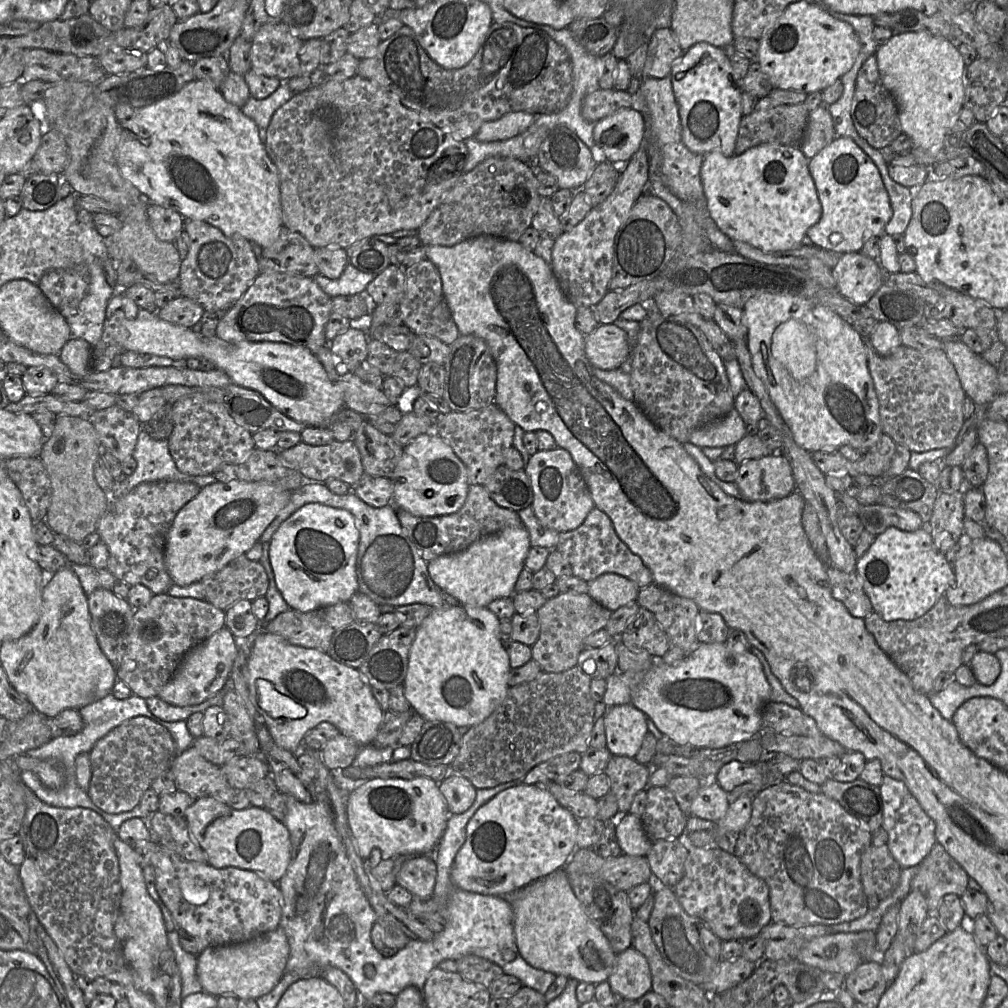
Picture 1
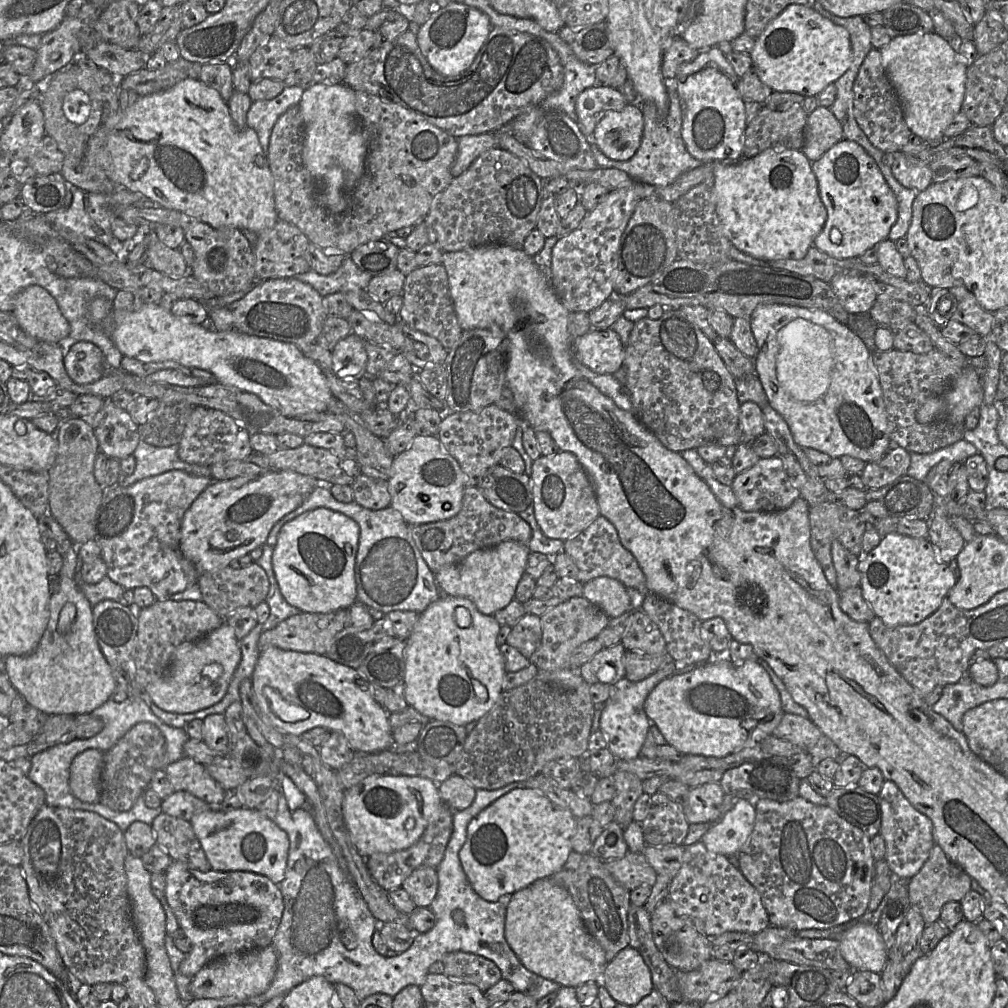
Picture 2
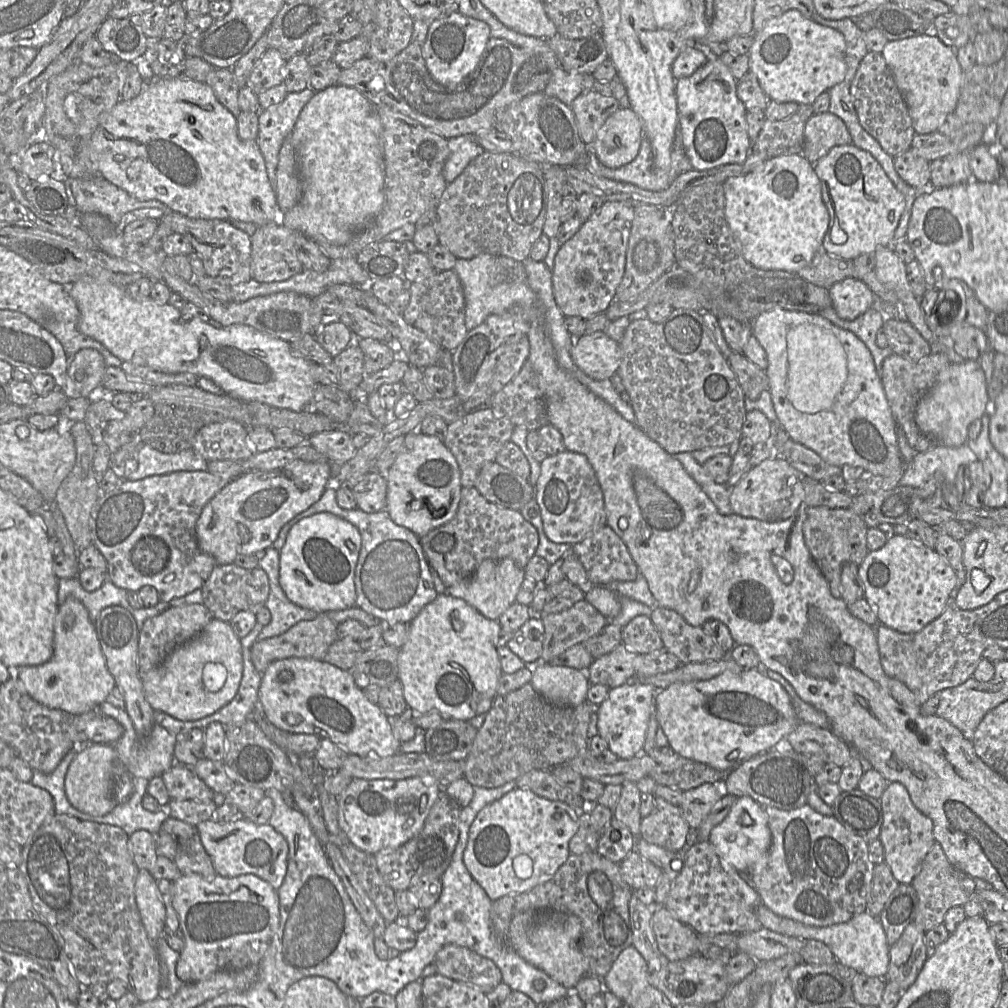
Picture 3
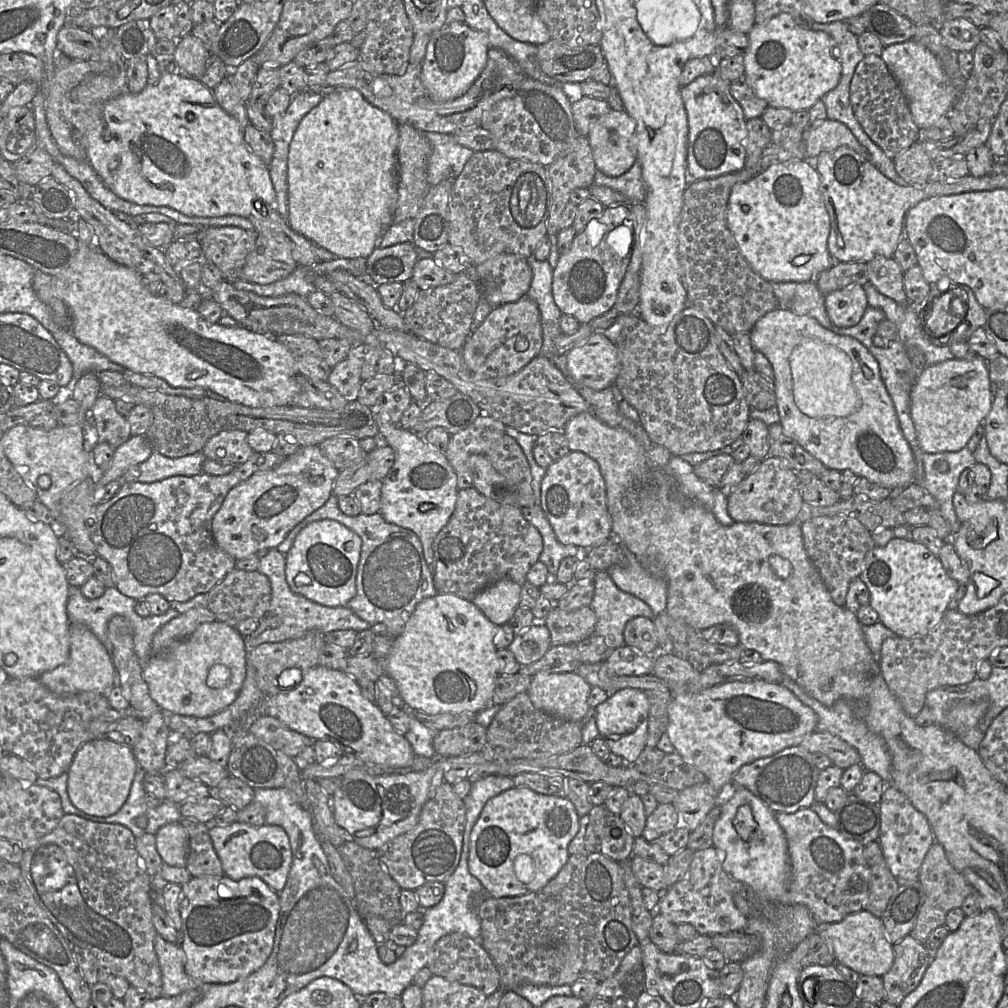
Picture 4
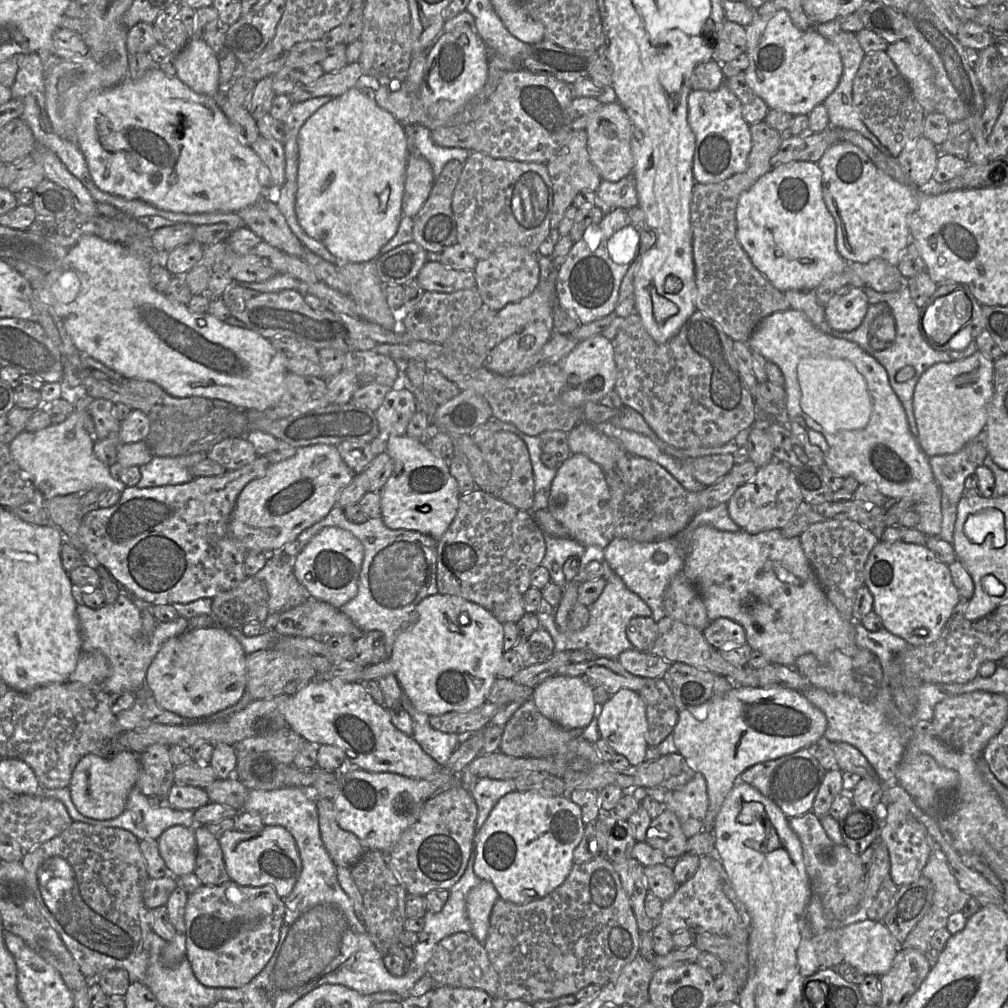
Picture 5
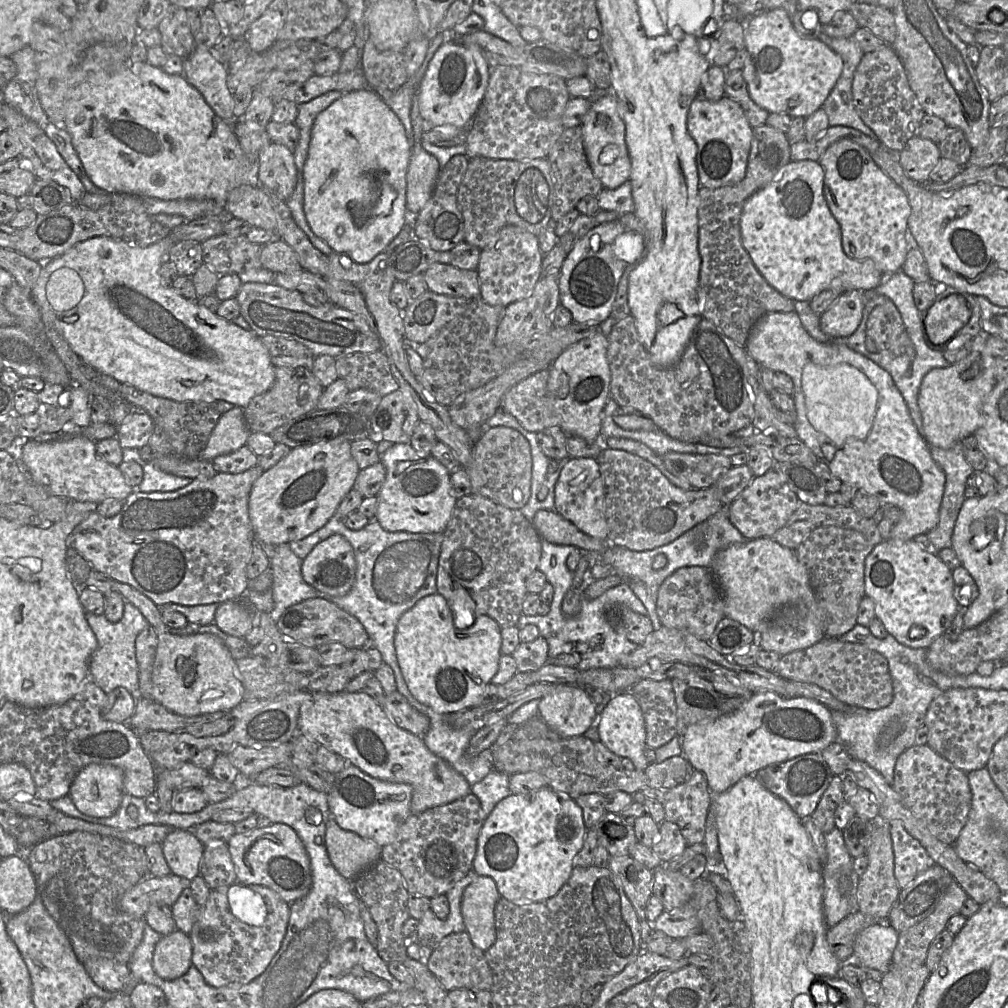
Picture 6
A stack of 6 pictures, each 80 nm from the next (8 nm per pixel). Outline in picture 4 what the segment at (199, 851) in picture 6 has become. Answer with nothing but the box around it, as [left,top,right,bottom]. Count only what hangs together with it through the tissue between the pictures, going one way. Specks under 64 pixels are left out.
[155,823,189,867]

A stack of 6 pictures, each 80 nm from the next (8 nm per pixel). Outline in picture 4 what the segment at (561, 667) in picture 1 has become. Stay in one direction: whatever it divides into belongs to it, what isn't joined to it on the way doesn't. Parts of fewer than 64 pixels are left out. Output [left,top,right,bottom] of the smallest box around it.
[545,606,596,646]

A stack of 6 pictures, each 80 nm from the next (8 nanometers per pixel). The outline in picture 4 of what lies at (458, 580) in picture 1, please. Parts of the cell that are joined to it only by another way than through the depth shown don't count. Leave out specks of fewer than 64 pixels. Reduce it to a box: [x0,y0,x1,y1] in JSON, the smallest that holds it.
[472,579,521,624]

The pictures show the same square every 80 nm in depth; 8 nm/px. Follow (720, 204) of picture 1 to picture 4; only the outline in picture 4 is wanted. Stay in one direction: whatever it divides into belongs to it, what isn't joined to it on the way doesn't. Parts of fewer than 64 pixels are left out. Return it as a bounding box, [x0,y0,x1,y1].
[727,159,835,282]

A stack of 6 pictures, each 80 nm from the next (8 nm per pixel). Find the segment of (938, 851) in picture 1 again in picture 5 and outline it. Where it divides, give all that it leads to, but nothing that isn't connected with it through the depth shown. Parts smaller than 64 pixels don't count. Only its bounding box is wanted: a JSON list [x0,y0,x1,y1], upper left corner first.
[899,852,970,953]

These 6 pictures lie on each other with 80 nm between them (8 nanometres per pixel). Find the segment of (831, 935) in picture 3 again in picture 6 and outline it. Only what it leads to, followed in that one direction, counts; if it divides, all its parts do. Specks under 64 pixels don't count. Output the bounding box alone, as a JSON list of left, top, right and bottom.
[851,924,899,973]

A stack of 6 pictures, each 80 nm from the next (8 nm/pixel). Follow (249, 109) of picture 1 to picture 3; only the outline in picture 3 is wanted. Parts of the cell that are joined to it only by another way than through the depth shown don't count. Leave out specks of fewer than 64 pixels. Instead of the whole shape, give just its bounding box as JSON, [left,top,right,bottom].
[256,88,315,192]

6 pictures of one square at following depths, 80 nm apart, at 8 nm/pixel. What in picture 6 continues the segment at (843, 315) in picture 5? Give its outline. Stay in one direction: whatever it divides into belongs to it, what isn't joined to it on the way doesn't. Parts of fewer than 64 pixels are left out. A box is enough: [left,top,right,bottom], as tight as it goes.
[820,290,865,338]

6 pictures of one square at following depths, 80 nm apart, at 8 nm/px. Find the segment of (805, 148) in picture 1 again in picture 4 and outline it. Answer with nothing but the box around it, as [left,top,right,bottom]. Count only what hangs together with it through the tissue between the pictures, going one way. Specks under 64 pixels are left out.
[803,119,871,161]

